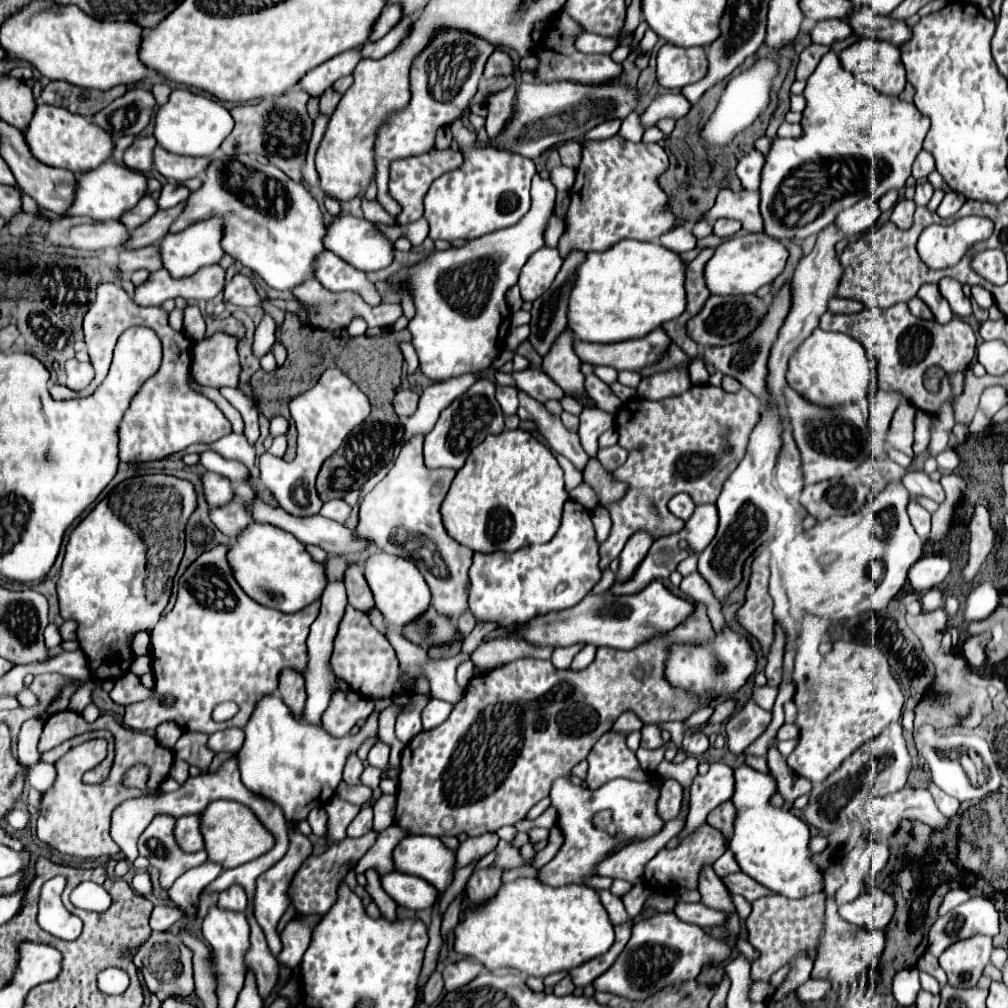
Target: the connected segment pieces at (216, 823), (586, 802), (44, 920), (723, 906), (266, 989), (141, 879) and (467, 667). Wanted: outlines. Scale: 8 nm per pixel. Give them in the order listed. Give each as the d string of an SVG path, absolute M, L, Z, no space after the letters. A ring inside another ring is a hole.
M214 801L208 811L202 811L202 835L206 841L208 859L220 863L224 869L234 869L248 861L254 861L260 855L268 853L276 843L272 833L248 807L232 801Z
M654 775L652 781L632 781L632 779L612 779L598 789L576 787L568 777L560 777L550 791L552 807L556 809L556 825L564 835L564 843L556 857L540 867L536 879L542 885L564 887L564 885L586 885L586 879L596 877L596 865L612 857L622 843L646 841L662 831L664 819L658 815L658 799L666 777ZM602 809L612 809L612 825L606 829L596 829L592 817Z
M56 875L50 881L44 883L40 893L40 911L38 911L38 923L44 931L48 931L54 937L72 941L82 933L82 919L72 915L64 903L62 903L62 891L66 889L66 877Z
M704 865L704 869L700 871L698 891L702 895L704 905L718 909L718 911L734 911L728 891L724 889L722 881L718 879L718 875L714 873L714 869L710 865Z
M250 921L250 929L252 929L252 937L250 937L252 945L248 951L248 969L252 969L256 973L260 997L268 999L268 997L272 997L272 993L278 985L278 977L280 977L278 961L270 955L262 927L256 921Z
M138 871L132 879L132 889L144 897L152 895L152 881L150 881L150 873L148 871Z
M466 661L466 663L460 663L460 665L458 665L458 671L456 671L456 683L458 683L462 689L466 689L466 687L468 687L468 683L472 681L472 677L474 677L472 669L474 669L474 665L472 665L470 661Z

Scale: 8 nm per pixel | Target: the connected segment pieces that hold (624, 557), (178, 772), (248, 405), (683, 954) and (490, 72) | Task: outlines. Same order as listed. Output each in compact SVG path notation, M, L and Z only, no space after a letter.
M636 531L636 535L628 539L624 551L620 553L620 571L618 571L616 581L624 581L626 577L632 577L636 567L646 557L650 545L652 545L652 535L646 531Z
M175 760L169 775L179 784L183 784L189 777L189 765L186 762Z
M220 387L220 393L242 413L242 419L244 419L244 435L248 439L248 443L254 447L258 437L260 437L260 431L258 431L258 409L254 405L252 399L248 399L240 389L230 389L230 387Z
M672 911L660 913L634 925L626 949L620 953L612 969L602 973L602 977L598 977L592 985L596 991L608 991L628 999L644 999L652 991L660 991L664 985L698 977L704 963L724 961L728 955L730 947L710 937L702 927L680 921Z
M496 49L496 51L492 53L492 57L487 60L483 77L489 79L496 77L496 75L506 75L506 73L512 73L512 71L514 71L514 69L512 69L512 59L510 59L504 51Z

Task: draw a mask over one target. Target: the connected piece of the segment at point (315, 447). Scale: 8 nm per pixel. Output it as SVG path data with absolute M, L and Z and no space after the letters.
M326 369L310 391L290 401L290 413L298 429L298 455L294 461L286 463L284 459L274 459L264 453L258 461L260 479L286 513L294 517L310 517L322 509L322 501L314 487L320 465L342 445L344 437L368 417L370 401L340 369Z

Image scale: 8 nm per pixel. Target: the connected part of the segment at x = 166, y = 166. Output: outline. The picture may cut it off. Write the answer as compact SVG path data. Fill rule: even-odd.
M162 147L154 149L154 169L158 169L166 179L186 181L192 177L202 177L210 163L210 157L184 157L168 153Z

